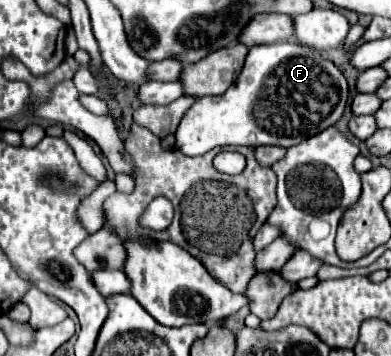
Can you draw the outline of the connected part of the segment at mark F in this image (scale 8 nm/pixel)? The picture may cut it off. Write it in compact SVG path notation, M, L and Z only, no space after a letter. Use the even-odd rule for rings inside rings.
M296 42L252 46L240 76L222 96L202 96L196 100L196 104L192 104L192 108L188 108L188 112L182 116L178 124L174 148L184 152L186 156L204 154L216 146L256 148L262 144L274 144L274 146L288 148L300 144L300 140L306 140L330 128L342 116L346 108L346 100L348 100L346 78L330 60L322 58L320 52Z

